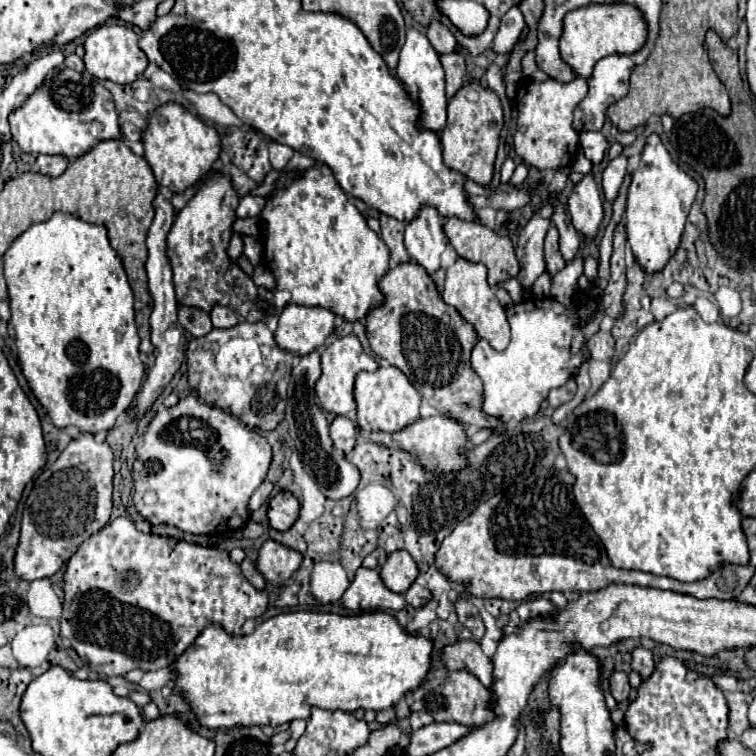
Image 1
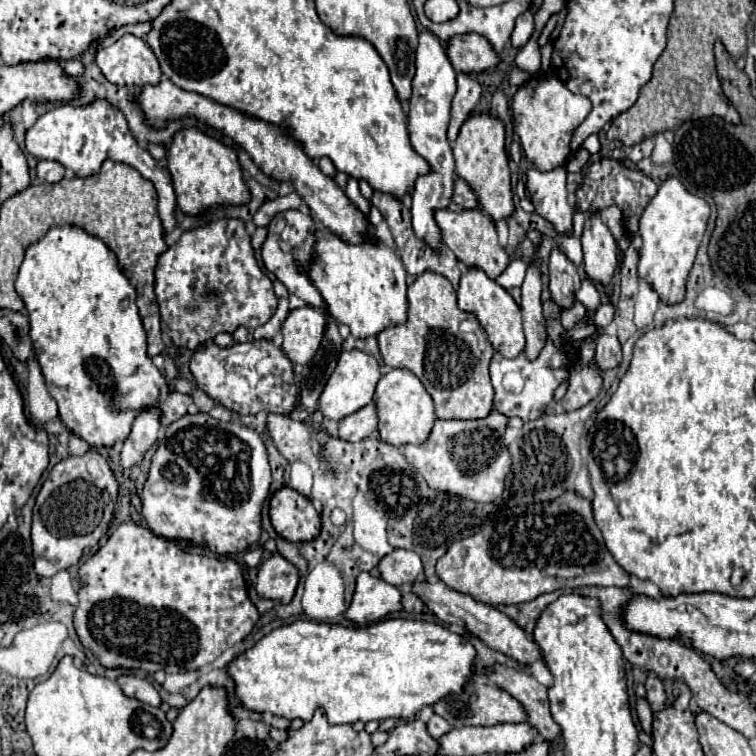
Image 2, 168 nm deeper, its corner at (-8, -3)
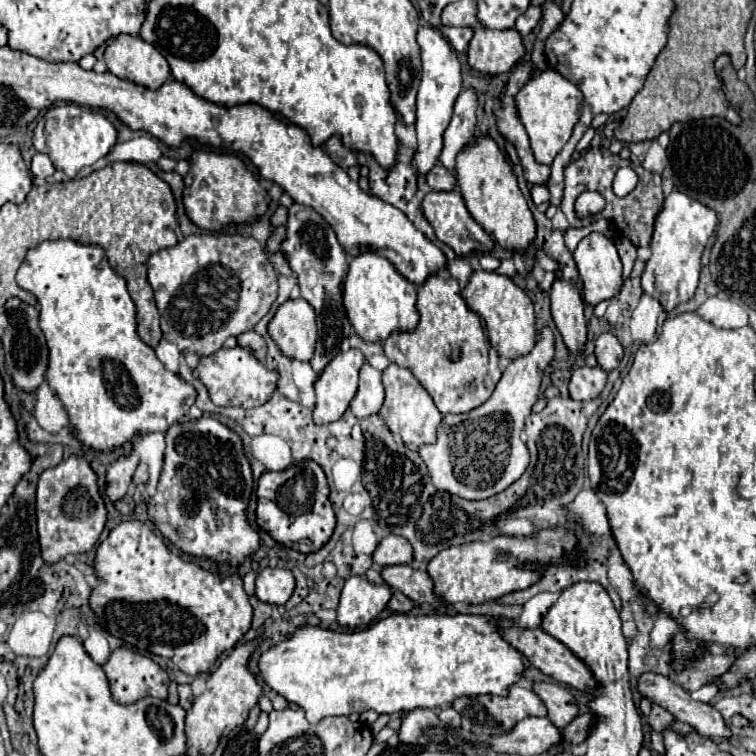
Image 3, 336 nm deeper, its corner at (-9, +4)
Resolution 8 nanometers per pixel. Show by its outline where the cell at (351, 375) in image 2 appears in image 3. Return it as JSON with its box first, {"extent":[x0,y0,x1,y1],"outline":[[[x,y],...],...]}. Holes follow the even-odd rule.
{"extent":[312,350,364,424],"outline":[[[348,350],[332,358],[314,382],[316,406],[312,412],[314,424],[330,424],[342,418],[358,388],[358,370],[364,364],[360,350]]]}

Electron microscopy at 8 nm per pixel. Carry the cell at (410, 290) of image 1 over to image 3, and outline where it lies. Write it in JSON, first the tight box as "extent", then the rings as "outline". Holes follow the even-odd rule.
{"extent":[382,276,502,414],"outline":[[[430,276],[422,286],[418,286],[418,312],[420,324],[414,332],[396,332],[388,340],[384,340],[382,348],[386,352],[386,358],[402,368],[408,368],[434,398],[434,404],[442,414],[462,414],[484,404],[492,396],[494,386],[502,376],[502,370],[498,368],[500,358],[484,334],[480,316],[466,306],[458,282],[450,276]]]}

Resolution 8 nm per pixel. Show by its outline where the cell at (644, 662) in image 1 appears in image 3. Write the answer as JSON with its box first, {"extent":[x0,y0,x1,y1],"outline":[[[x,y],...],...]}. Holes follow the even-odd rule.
{"extent":[648,704,674,732],"outline":[[[656,704],[652,706],[652,712],[650,712],[650,716],[648,716],[648,724],[652,726],[652,730],[664,732],[666,728],[672,726],[672,722],[674,722],[674,716],[672,716],[668,710],[664,710],[664,708],[656,706]]]}

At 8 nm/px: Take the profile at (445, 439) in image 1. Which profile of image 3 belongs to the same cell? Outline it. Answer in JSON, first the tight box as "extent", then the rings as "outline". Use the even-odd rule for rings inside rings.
{"extent":[420,328,554,500],"outline":[[[542,328],[534,350],[528,356],[508,362],[508,366],[502,372],[500,382],[496,384],[496,390],[482,406],[478,406],[466,414],[444,414],[442,424],[438,428],[436,444],[434,446],[428,444],[428,446],[420,448],[420,458],[428,466],[432,482],[438,490],[446,490],[464,500],[484,500],[494,494],[500,494],[502,490],[506,490],[510,484],[514,484],[526,472],[526,468],[530,464],[530,452],[528,452],[526,444],[522,442],[520,434],[524,430],[526,416],[530,416],[532,406],[538,400],[542,376],[544,376],[544,370],[550,364],[552,356],[554,356],[554,336],[552,336],[550,328]]]}

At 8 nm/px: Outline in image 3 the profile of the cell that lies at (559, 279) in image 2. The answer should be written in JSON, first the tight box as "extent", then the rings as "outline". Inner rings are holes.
{"extent":[550,280,586,356],"outline":[[[556,280],[550,290],[552,318],[566,344],[566,348],[582,356],[586,348],[586,318],[580,292],[566,280]]]}

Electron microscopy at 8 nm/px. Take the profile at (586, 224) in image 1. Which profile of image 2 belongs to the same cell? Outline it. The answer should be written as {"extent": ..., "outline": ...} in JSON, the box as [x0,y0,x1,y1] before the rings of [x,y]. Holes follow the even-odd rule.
{"extent":[581,211,617,285],"outline":[[[599,211],[587,215],[581,233],[581,245],[587,277],[601,285],[607,285],[617,267],[617,241],[613,239]]]}

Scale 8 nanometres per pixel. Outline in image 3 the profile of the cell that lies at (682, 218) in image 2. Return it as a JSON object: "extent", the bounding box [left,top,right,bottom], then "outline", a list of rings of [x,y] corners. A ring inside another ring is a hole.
{"extent":[642,192,718,312],"outline":[[[672,192],[664,200],[664,208],[656,216],[656,226],[652,234],[652,256],[646,262],[642,274],[642,290],[656,298],[666,312],[672,312],[678,304],[688,302],[698,286],[700,276],[700,258],[708,238],[718,226],[718,216],[698,200],[682,192]]]}

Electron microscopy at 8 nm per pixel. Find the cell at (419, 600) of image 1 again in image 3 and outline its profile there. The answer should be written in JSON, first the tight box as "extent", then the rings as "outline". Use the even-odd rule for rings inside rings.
{"extent":[388,592,414,614],"outline":[[[392,592],[392,598],[390,598],[390,602],[388,602],[388,608],[390,608],[392,612],[402,612],[402,614],[406,614],[406,612],[410,612],[414,606],[412,606],[412,602],[410,602],[402,592]]]}

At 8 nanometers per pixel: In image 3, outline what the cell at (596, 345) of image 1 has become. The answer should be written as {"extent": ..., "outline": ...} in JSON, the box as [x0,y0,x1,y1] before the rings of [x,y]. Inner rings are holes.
{"extent":[594,332,624,372],"outline":[[[606,332],[602,336],[598,336],[596,340],[596,348],[594,348],[594,356],[598,360],[598,366],[606,372],[618,368],[622,356],[624,356],[624,350],[618,342],[618,338],[612,334],[612,332]]]}

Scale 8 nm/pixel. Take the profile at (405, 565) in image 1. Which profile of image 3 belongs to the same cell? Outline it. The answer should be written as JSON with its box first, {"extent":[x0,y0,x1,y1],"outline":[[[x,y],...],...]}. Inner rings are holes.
{"extent":[372,536,412,566],"outline":[[[386,536],[378,544],[372,554],[374,564],[378,566],[394,566],[394,564],[410,564],[412,562],[412,546],[402,536]]]}

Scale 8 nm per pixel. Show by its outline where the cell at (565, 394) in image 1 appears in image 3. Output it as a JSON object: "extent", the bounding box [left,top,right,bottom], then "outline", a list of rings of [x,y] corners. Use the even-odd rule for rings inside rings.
{"extent":[568,366,606,400],"outline":[[[580,366],[574,368],[568,390],[574,400],[592,400],[600,396],[604,386],[606,386],[606,372],[600,366],[596,368]]]}

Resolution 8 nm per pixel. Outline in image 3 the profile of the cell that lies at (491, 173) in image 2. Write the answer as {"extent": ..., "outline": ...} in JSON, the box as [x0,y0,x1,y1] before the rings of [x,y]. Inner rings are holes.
{"extent":[456,136,536,252],"outline":[[[490,136],[476,138],[474,144],[468,144],[464,152],[456,158],[456,180],[472,218],[504,248],[510,252],[524,252],[536,238],[534,216],[522,196],[516,176],[498,150],[496,142]]]}

